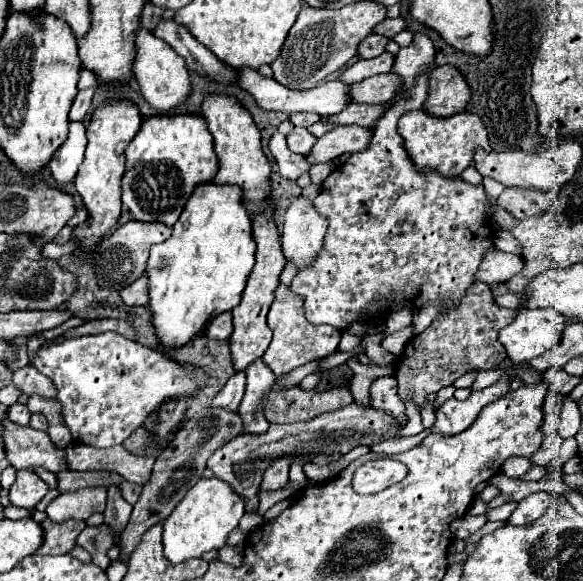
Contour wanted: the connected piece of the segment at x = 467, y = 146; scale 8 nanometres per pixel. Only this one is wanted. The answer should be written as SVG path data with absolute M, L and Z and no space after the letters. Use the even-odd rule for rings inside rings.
M424 109L408 111L398 121L398 133L404 139L408 155L420 165L420 169L436 169L442 175L460 175L460 171L472 163L476 147L490 151L482 119L470 111L462 111L452 117L434 117Z

